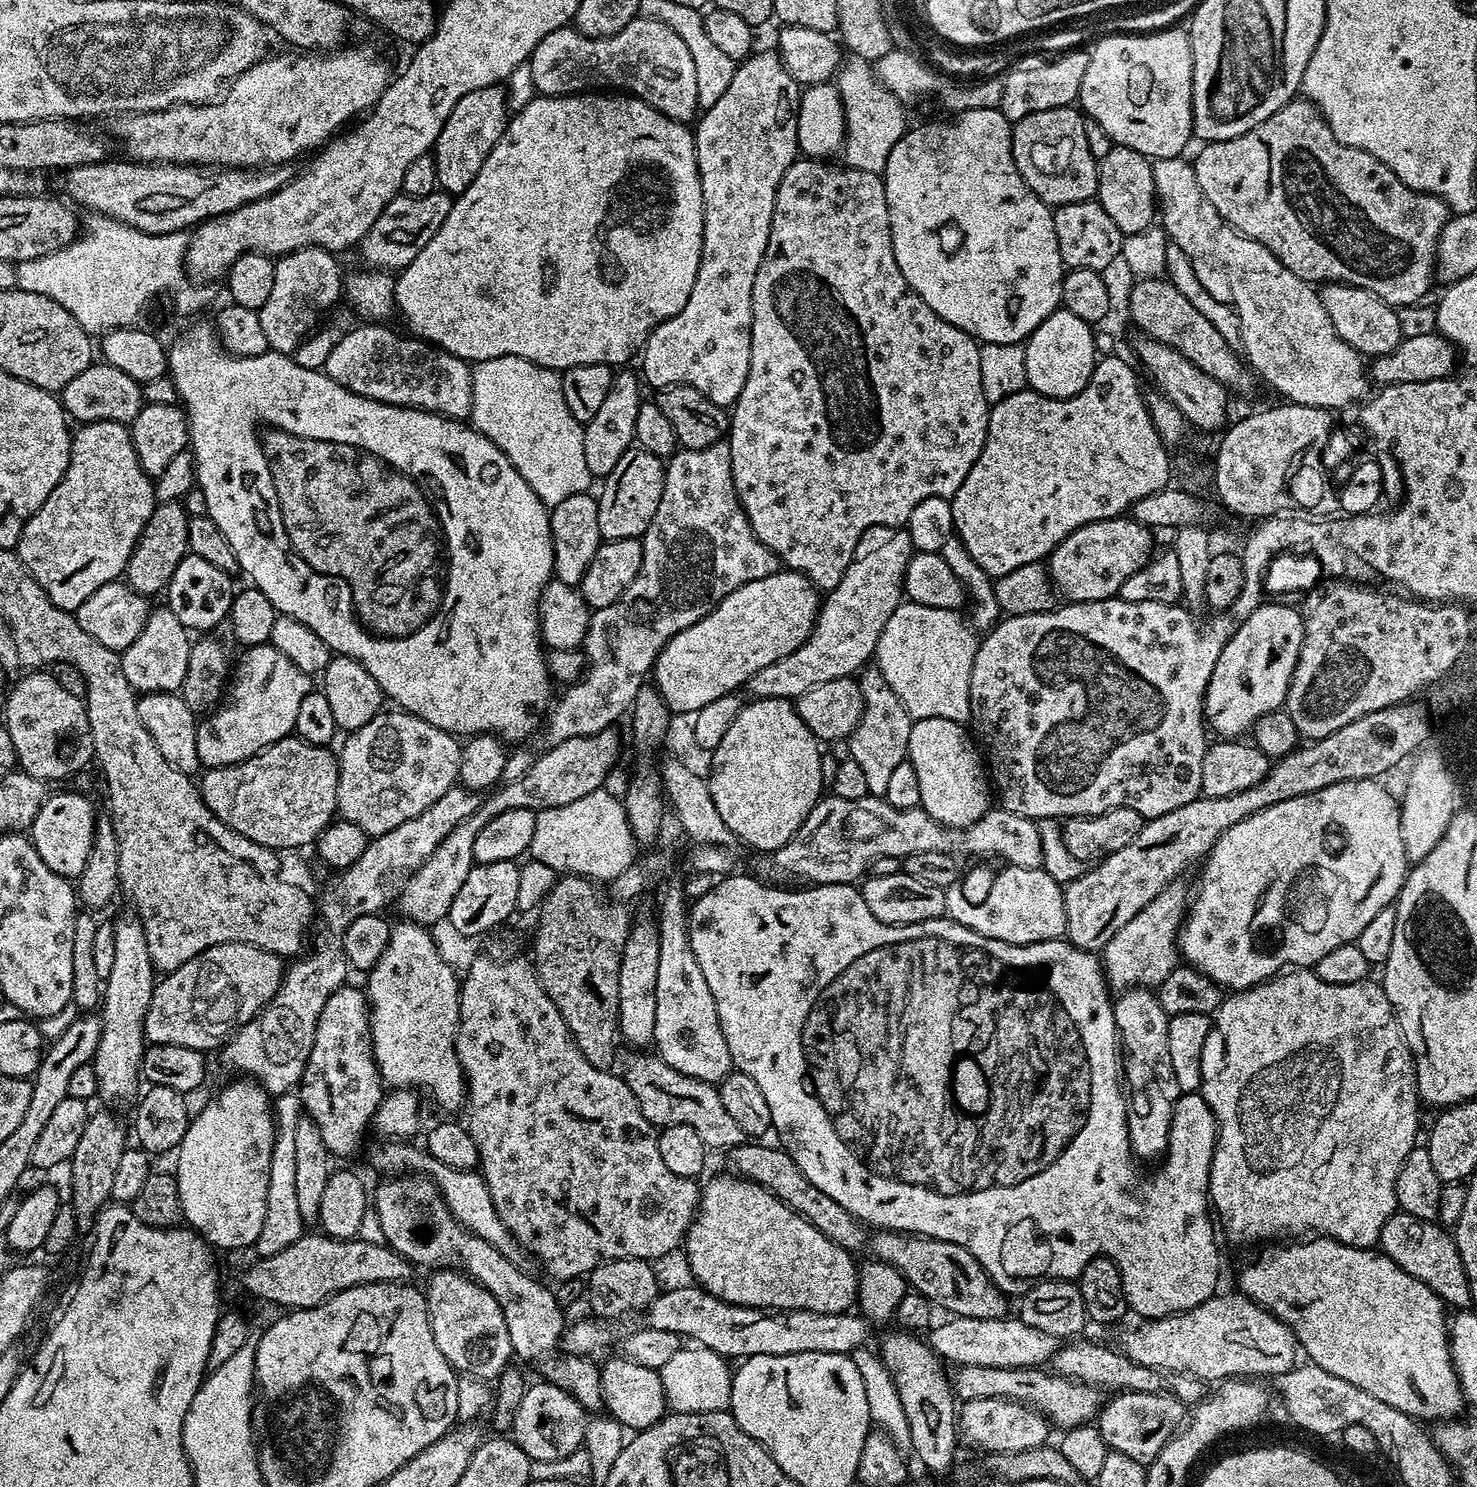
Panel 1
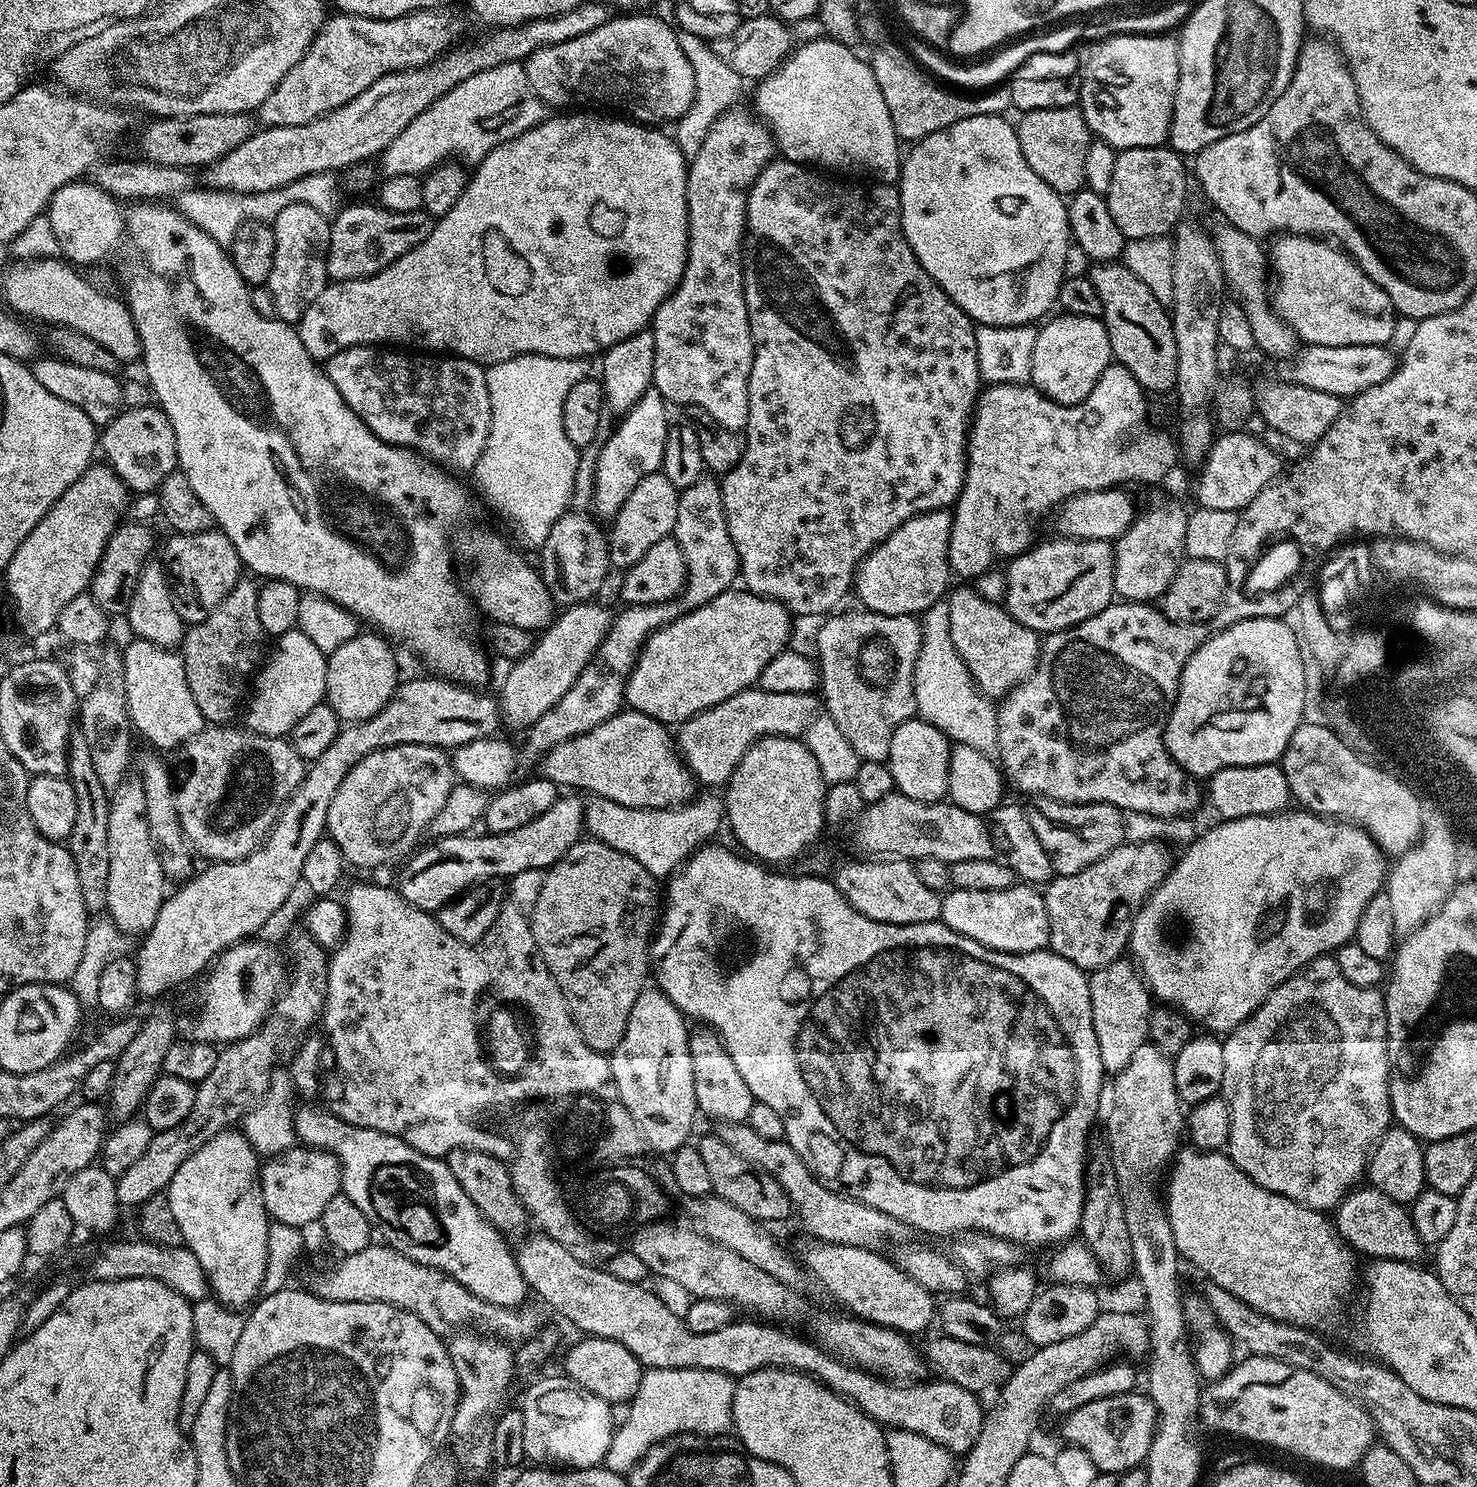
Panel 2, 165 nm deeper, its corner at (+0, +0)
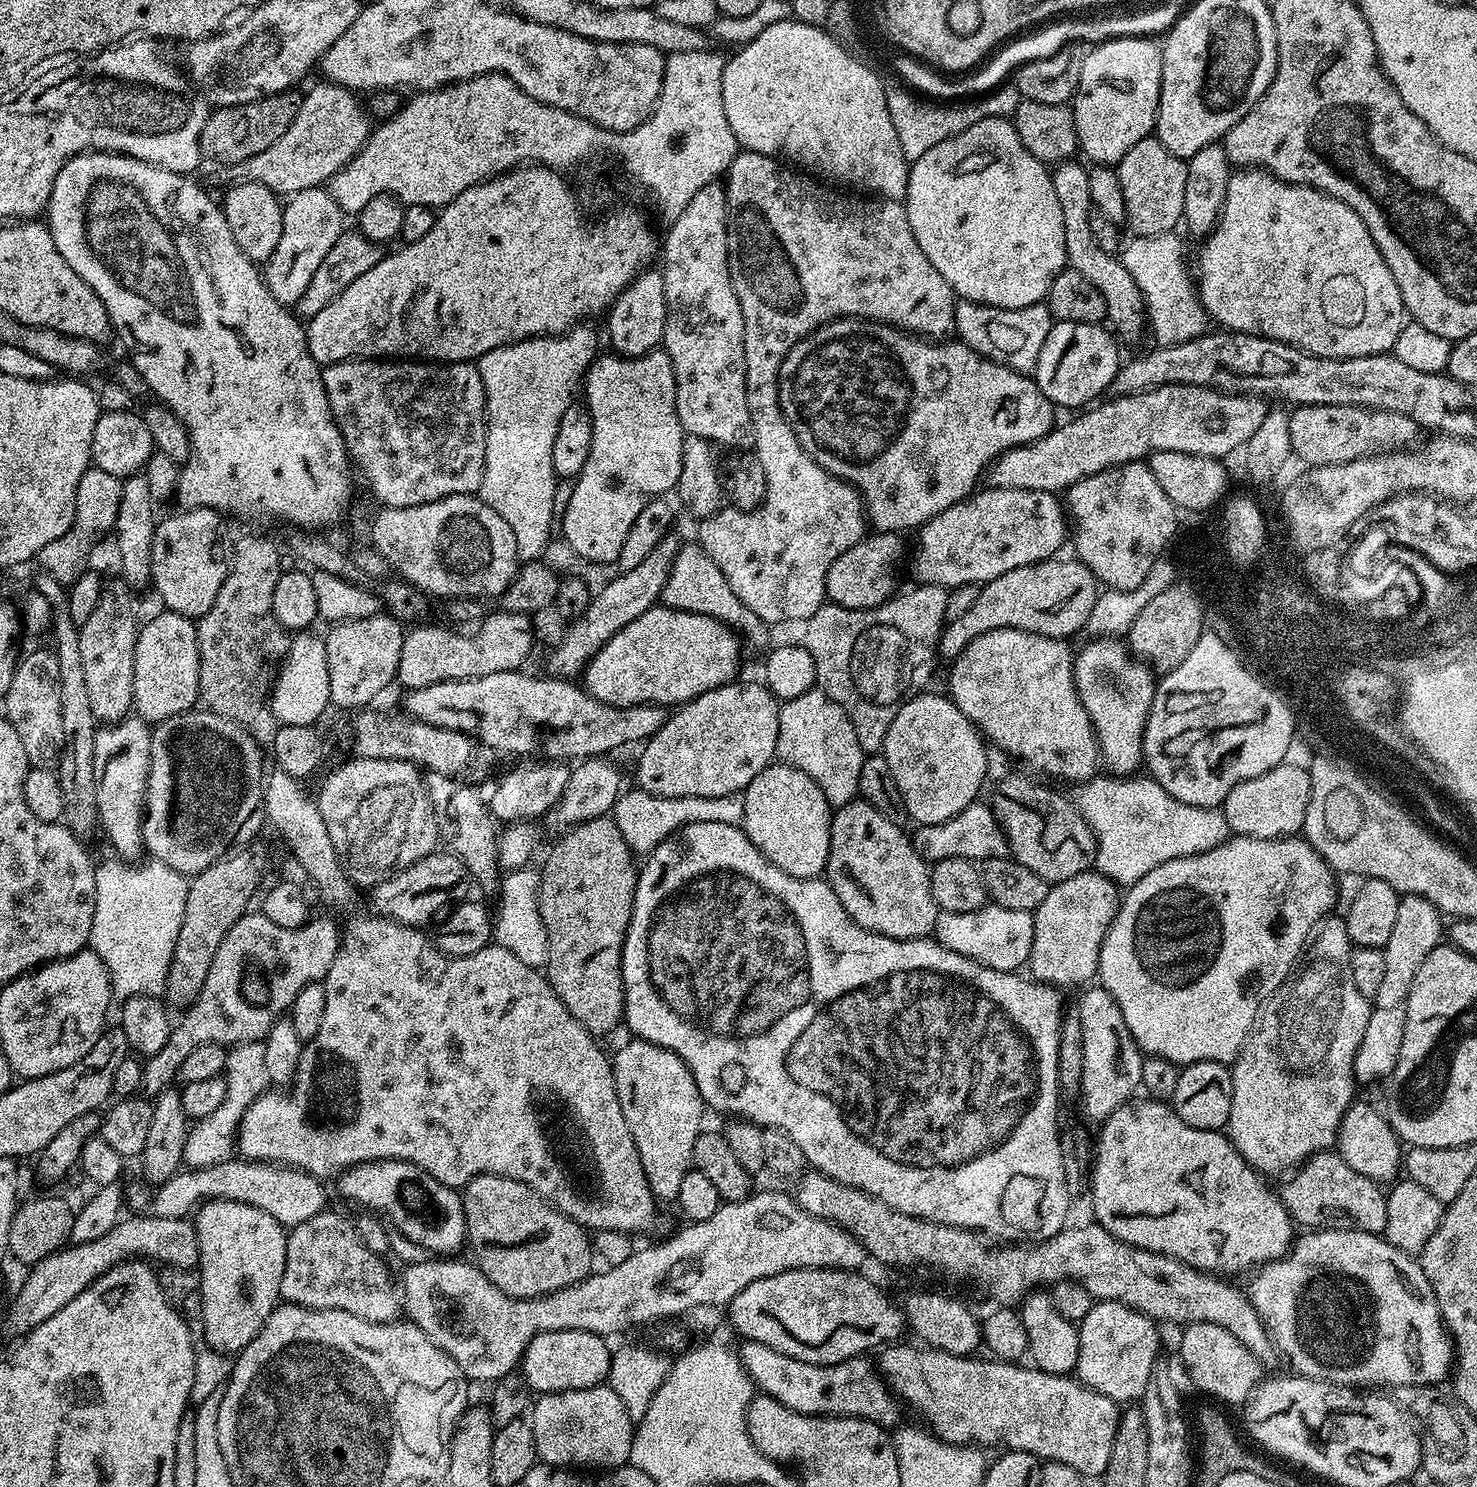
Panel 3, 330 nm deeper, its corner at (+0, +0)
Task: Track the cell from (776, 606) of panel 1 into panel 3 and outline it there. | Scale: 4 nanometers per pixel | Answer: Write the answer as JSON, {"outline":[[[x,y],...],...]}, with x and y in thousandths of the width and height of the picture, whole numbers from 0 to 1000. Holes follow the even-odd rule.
{"outline":[[[445,408],[429,416],[429,418],[421,421],[421,424],[418,424],[418,426],[416,426],[416,429],[413,429],[413,432],[401,441],[394,453],[394,460],[400,468],[405,469],[405,472],[410,472],[416,476],[427,473],[460,475],[490,460],[496,459],[501,449],[501,436],[502,428],[489,418],[478,413]]]}

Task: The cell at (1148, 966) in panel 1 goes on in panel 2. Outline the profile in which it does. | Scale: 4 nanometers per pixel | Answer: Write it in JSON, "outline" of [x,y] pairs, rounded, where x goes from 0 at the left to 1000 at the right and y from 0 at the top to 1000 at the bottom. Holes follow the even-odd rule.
{"outline":[[[759,644],[746,650],[737,657],[738,679],[741,685],[741,695],[746,709],[748,722],[759,721],[768,710],[768,706],[777,699],[777,685],[781,677],[781,670],[775,661],[768,648]]]}

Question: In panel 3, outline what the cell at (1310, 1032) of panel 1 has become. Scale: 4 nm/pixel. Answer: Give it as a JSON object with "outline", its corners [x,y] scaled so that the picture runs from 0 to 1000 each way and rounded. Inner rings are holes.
{"outline":[[[905,615],[900,615],[893,622],[892,626],[890,629],[890,635],[890,632],[894,638],[886,646],[884,645],[875,653],[875,656],[870,659],[867,664],[861,668],[856,673],[853,679],[853,683],[851,683],[848,694],[845,696],[845,700],[843,701],[842,705],[833,716],[834,740],[833,741],[833,752],[831,753],[830,763],[834,767],[834,770],[840,774],[842,781],[854,790],[869,787],[869,789],[871,789],[873,787],[877,786],[878,784],[882,783],[890,775],[900,774],[905,769],[905,763],[906,763],[907,755],[911,749],[911,746],[919,739],[918,732],[919,732],[919,727],[917,722],[917,714],[919,709],[919,703],[922,703],[922,698],[925,695],[925,689],[928,687],[929,676],[927,670],[923,670],[919,666],[919,662],[917,660],[917,655],[914,652],[914,644],[915,644],[917,636],[913,631],[913,626],[911,625],[909,618],[907,615],[905,616]]]}

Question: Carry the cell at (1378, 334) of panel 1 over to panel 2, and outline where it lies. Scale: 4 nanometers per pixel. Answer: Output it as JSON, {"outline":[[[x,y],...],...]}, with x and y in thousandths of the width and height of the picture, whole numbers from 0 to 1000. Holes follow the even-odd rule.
{"outline":[[[874,157],[865,158],[861,164],[863,206],[864,210],[875,220],[878,229],[892,233],[930,233],[940,231],[947,213],[945,206],[942,205],[938,195],[930,190],[909,167],[896,160]]]}

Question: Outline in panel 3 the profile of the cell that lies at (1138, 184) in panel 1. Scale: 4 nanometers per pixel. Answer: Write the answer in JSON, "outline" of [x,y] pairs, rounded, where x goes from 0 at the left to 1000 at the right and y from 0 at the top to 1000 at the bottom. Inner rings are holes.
{"outline":[[[782,91],[773,93],[773,95],[762,101],[755,114],[757,122],[760,122],[760,133],[762,133],[762,151],[768,158],[789,157],[801,149],[804,114],[804,110],[792,104]]]}

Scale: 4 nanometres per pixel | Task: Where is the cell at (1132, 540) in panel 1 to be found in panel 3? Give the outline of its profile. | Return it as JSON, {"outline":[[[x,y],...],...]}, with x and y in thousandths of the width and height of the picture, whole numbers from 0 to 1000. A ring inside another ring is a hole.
{"outline":[[[713,375],[697,381],[689,381],[687,383],[681,383],[681,386],[676,386],[676,389],[673,389],[669,393],[663,393],[663,398],[657,406],[657,410],[640,419],[639,424],[636,426],[636,443],[640,445],[648,444],[651,437],[654,437],[657,432],[659,432],[659,429],[676,422],[689,422],[703,428],[712,428],[715,430],[726,429],[728,425],[733,426],[743,400],[743,391],[741,385],[731,375],[718,376]]]}

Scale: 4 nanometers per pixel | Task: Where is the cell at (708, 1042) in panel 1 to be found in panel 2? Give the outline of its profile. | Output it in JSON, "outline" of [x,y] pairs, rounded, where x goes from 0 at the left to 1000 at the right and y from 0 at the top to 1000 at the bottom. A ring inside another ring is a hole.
{"outline":[[[481,693],[469,693],[466,698],[467,703],[467,714],[470,714],[470,734],[471,744],[484,755],[491,756],[502,756],[506,754],[510,742],[508,730],[505,730],[502,722],[500,722],[500,717],[497,717],[497,711],[492,706],[487,697]]]}

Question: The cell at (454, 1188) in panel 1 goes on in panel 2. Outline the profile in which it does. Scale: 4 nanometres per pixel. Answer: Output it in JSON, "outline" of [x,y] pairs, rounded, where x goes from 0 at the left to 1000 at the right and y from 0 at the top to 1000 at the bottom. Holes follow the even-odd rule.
{"outline":[[[355,831],[355,837],[349,840],[349,851],[353,854],[353,859],[357,863],[358,867],[362,871],[364,869],[381,887],[393,893],[393,896],[421,902],[421,905],[424,905],[424,908],[427,908],[427,911],[429,911],[429,913],[432,913],[437,921],[475,920],[490,923],[496,927],[517,920],[546,923],[583,947],[599,961],[610,960],[624,964],[624,967],[630,967],[630,970],[638,972],[641,976],[655,977],[659,970],[662,970],[662,964],[665,964],[668,947],[664,945],[664,939],[643,928],[599,928],[598,925],[592,925],[585,920],[579,920],[578,917],[567,915],[549,900],[547,902],[538,898],[536,896],[538,895],[510,886],[492,890],[489,892],[489,894],[483,894],[481,897],[470,897],[458,883],[458,885],[455,883],[454,878],[440,867],[435,866],[435,863],[420,861],[408,852],[400,853],[390,845],[392,844],[388,840],[375,835],[370,831],[362,831]]]}

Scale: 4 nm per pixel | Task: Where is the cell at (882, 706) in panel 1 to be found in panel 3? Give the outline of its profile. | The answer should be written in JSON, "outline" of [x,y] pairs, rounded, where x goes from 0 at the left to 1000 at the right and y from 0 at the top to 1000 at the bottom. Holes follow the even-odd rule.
{"outline":[[[624,393],[617,394],[615,398],[611,398],[594,409],[571,409],[559,405],[544,420],[543,434],[551,444],[552,462],[573,479],[586,507],[593,507],[598,504],[600,491],[603,491],[605,480],[628,463],[626,462],[631,455],[631,449],[635,447],[635,434],[640,419],[643,396],[636,395],[634,393]]]}

